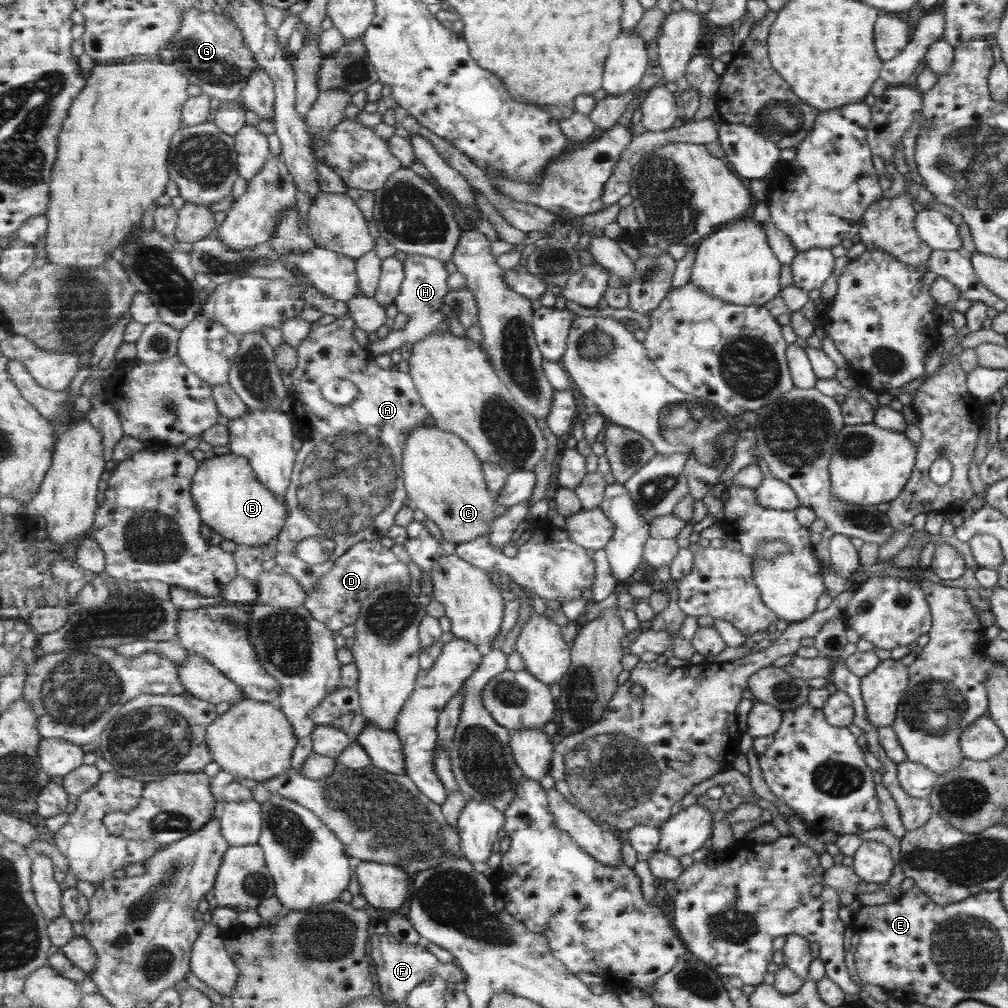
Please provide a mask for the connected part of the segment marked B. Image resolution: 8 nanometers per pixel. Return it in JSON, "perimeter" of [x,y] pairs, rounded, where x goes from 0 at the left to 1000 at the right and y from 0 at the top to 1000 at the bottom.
{"perimeter":[[[234,449],[222,451],[207,450],[199,457],[198,465],[192,473],[191,489],[206,520],[224,535],[231,536],[236,542],[265,542],[276,534],[285,520],[286,502],[268,486],[253,467],[248,454]]]}

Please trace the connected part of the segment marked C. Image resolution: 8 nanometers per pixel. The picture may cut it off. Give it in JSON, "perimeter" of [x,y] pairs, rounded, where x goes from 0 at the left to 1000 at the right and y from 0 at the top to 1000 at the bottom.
{"perimeter":[[[434,422],[413,425],[401,448],[401,470],[409,504],[419,506],[425,515],[434,519],[442,537],[451,540],[469,538],[468,536],[488,528],[495,514],[492,491],[484,482],[479,455],[455,431],[438,427]]]}

